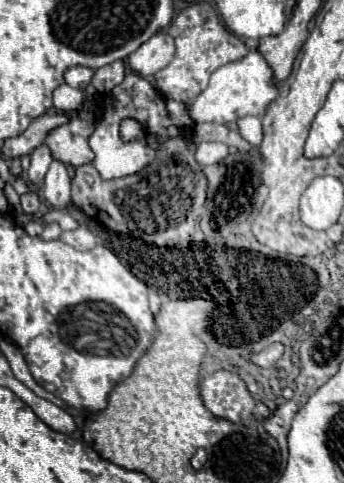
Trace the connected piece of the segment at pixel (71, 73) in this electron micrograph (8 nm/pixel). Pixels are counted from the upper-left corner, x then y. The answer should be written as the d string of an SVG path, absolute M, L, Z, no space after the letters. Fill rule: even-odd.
M73 66L65 72L65 82L79 90L85 90L87 84L91 82L91 78L93 78L93 70L85 68L85 66Z

